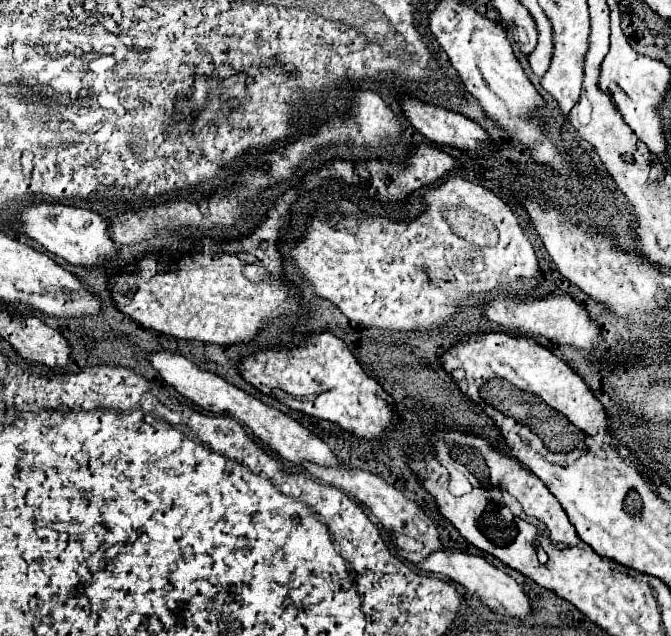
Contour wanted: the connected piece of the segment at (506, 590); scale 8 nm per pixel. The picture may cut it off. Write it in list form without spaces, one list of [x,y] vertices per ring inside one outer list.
[[[444,549],[444,551],[436,551],[436,553],[428,555],[424,561],[420,561],[418,569],[426,571],[426,573],[434,573],[434,575],[444,575],[450,581],[456,581],[468,593],[480,597],[482,603],[488,605],[494,613],[510,615],[510,617],[526,617],[530,613],[530,601],[528,601],[526,593],[522,593],[522,587],[502,569],[490,565],[488,561],[484,561],[478,555],[468,555],[458,549]]]

